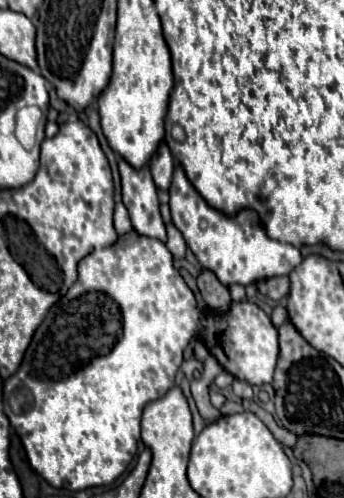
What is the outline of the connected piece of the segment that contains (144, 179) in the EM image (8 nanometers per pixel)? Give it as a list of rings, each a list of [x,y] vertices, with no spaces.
[[[119,159],[121,187],[123,187],[123,203],[129,211],[133,229],[139,235],[155,237],[165,241],[165,223],[159,213],[157,187],[147,167],[133,169],[125,159]]]

